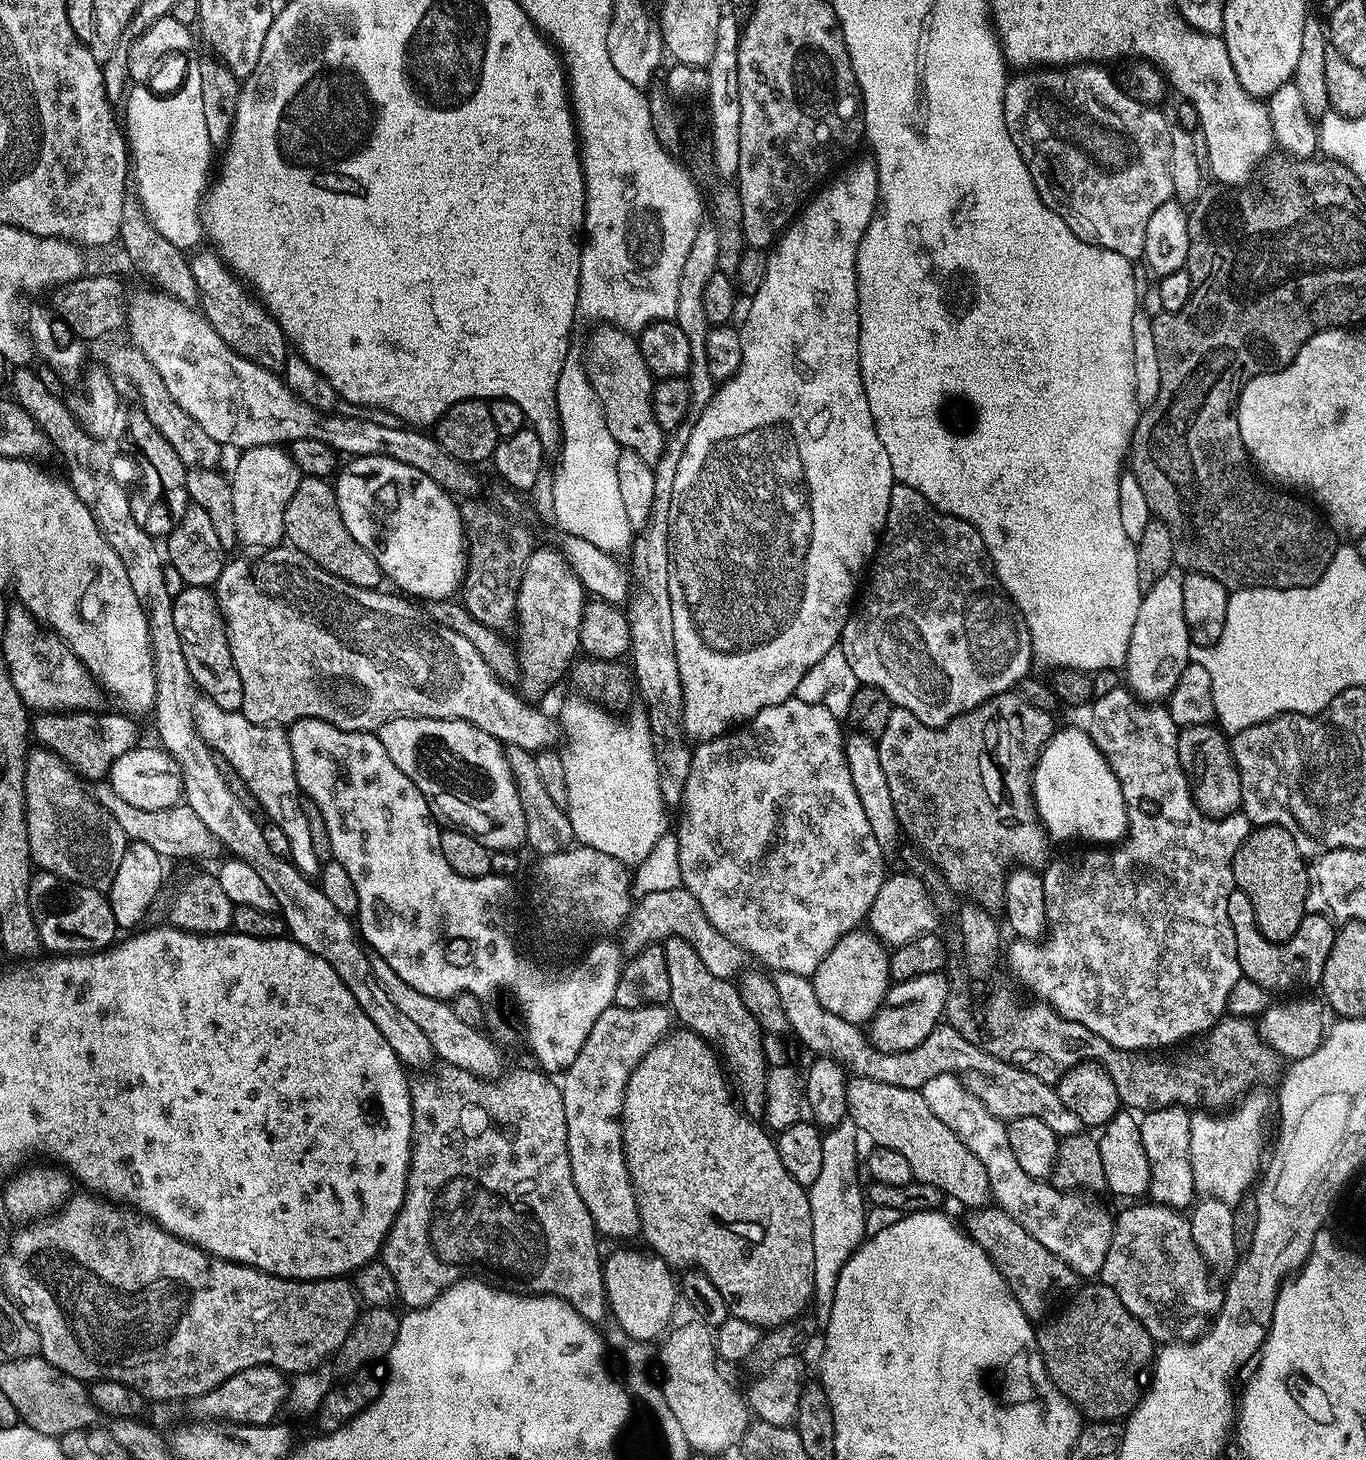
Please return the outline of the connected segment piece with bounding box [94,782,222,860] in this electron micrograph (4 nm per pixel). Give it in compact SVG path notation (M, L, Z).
M108 782L97 783L94 795L97 802L115 818L118 826L122 826L129 841L146 842L146 846L151 846L161 858L189 856L192 860L204 860L207 856L216 856L222 852L222 845L198 818L198 814L190 810L188 804L181 802L172 808L162 810L138 810L138 806L130 806L130 802L122 802L122 798L114 794L111 783Z

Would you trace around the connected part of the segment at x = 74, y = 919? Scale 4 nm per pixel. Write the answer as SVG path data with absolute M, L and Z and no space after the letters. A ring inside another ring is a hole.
M40 870L33 875L30 882L30 910L40 912L40 943L45 949L48 947L47 951L52 954L103 952L118 936L114 910L110 910L108 897L101 889L63 880L53 872Z

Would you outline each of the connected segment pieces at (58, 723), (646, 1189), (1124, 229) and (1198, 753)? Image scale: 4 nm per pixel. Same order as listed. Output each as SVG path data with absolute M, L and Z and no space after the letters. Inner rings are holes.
M93 711L71 712L45 712L37 715L31 721L30 732L36 736L41 745L58 754L81 777L88 782L100 782L112 771L112 764L122 754L137 747L140 732L136 724L128 716L119 716L116 712L108 712L105 716L96 716Z
M669 1031L664 1039L659 1040L640 1059L626 1082L624 1105L620 1111L624 1157L632 1179L632 1189L636 1195L637 1212L640 1215L639 1235L649 1244L647 1247L673 1269L699 1270L706 1278L710 1278L710 1282L718 1286L722 1298L726 1298L731 1315L745 1320L748 1324L757 1324L761 1330L777 1328L780 1324L789 1323L801 1315L807 1309L804 1308L807 1304L809 1307L814 1296L814 1226L810 1222L808 1194L803 1186L794 1182L794 1178L790 1178L786 1166L782 1166L782 1158L778 1158L775 1139L755 1119L749 1118L738 1107L729 1077L726 1075L725 1065L717 1049L697 1032L679 1031Z
M1072 66L1067 71L1032 70L1025 74L1013 75L1004 88L1004 117L1006 126L1010 130L1010 138L1014 138L1014 146L1018 146L1030 170L1030 178L1034 178L1034 186L1042 202L1046 202L1046 206L1050 206L1050 210L1054 210L1058 218L1062 218L1062 222L1066 222L1066 226L1070 226L1070 230L1074 230L1074 234L1078 234L1082 242L1090 242L1099 248L1114 250L1125 256L1127 260L1136 262L1144 255L1146 222L1150 222L1154 210L1158 210L1162 202L1173 199L1174 196L1171 182L1171 140L1174 128L1172 124L1168 125L1168 120L1160 113L1159 107L1151 108L1142 102L1134 102L1134 98L1130 98L1123 87L1117 81L1115 84L1100 68L1103 67Z
M1215 723L1179 729L1178 762L1188 776L1192 800L1209 820L1221 820L1241 811L1242 786L1232 761L1230 740Z

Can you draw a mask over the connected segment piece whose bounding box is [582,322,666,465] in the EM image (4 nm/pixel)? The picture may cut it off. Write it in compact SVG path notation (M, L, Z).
M603 322L595 325L596 329L588 336L584 344L584 356L582 363L584 372L588 375L590 386L594 386L594 394L598 394L598 402L602 402L602 410L606 418L606 426L610 426L610 434L614 434L616 443L621 449L638 454L646 463L655 465L661 453L664 452L666 433L654 422L654 410L652 409L652 385L654 377L652 371L646 366L646 358L642 358L642 350L637 337L630 332L623 332L614 324Z

